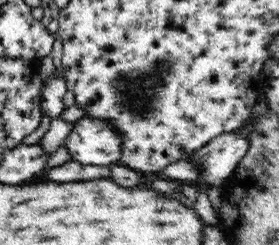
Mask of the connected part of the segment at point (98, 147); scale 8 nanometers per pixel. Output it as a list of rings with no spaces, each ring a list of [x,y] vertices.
[[[85,115],[76,122],[64,145],[74,161],[109,167],[119,163],[123,157],[122,143],[121,132],[112,123]]]

